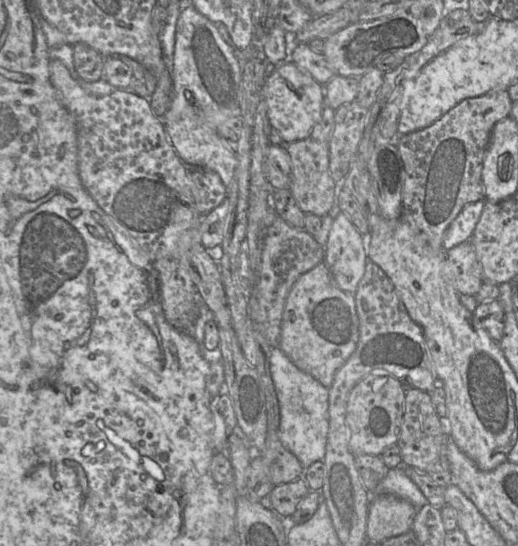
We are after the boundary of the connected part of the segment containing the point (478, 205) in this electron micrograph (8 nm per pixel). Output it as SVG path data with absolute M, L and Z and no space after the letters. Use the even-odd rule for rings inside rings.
M485 199L469 203L462 209L444 234L442 241L444 250L450 250L470 240L481 217L484 205Z

